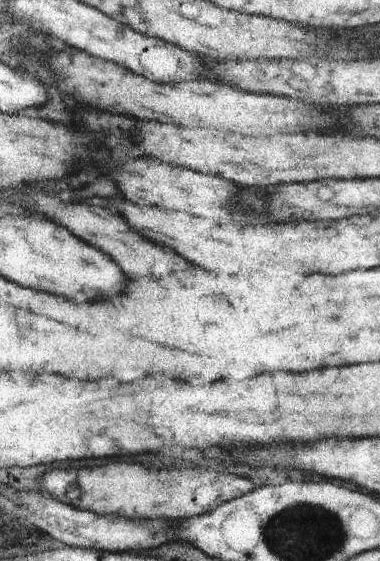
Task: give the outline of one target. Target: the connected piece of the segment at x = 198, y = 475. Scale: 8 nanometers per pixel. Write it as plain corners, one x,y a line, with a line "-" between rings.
103,464
93,468
67,468
67,470
51,470
41,476
39,484
43,492
49,492
55,500
82,511
91,511
98,515
117,515
131,520
153,520
169,518
169,520
187,520
192,516
201,516
215,510
220,504
245,495
255,488
253,482
241,477
243,469
235,469
228,473
203,468
181,468
181,470
149,470
141,464

